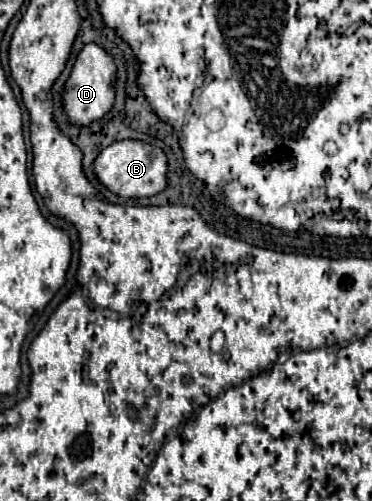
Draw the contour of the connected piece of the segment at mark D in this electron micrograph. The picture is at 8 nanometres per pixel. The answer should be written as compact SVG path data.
M95 43L85 45L79 51L77 61L71 67L69 79L65 81L63 109L67 113L69 123L73 123L77 127L85 127L85 125L91 125L93 121L99 121L115 103L115 91L111 85L113 79L115 79L115 63L113 63L111 55Z

